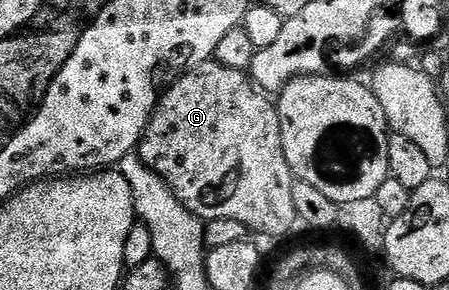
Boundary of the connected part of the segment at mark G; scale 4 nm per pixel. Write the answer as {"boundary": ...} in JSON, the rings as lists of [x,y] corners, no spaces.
{"boundary":[[[214,59],[206,63],[196,64],[194,68],[192,73],[185,74],[164,97],[162,94],[158,98],[155,111],[151,114],[151,121],[143,133],[143,140],[139,142],[137,150],[139,158],[171,188],[173,195],[177,195],[177,199],[190,213],[203,218],[204,222],[213,219],[237,219],[237,223],[245,223],[248,230],[254,234],[257,232],[264,233],[267,237],[285,236],[294,225],[297,225],[295,208],[293,207],[293,187],[297,178],[291,172],[289,163],[285,159],[285,147],[281,143],[281,123],[279,122],[279,110],[276,102],[264,93],[247,73],[233,71],[233,67],[225,67]]]}

